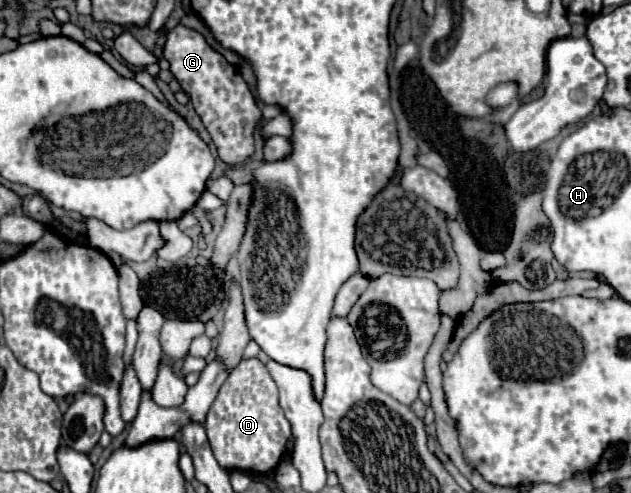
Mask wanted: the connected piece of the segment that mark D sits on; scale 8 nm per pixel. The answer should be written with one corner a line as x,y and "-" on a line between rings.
258,357
242,359
228,375
216,403
206,415
206,435
212,453
222,469
240,469
250,473
270,473
282,461
288,439
292,437
292,425
280,411
276,383
268,375
268,369

